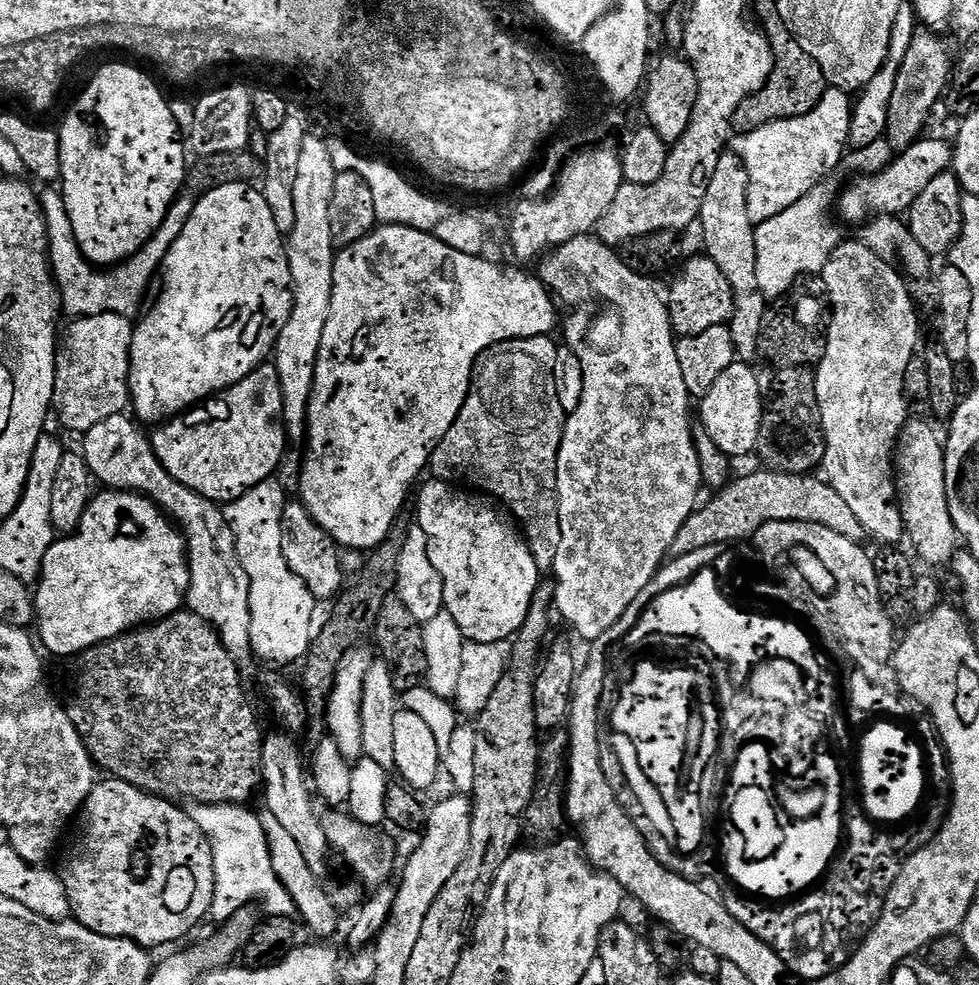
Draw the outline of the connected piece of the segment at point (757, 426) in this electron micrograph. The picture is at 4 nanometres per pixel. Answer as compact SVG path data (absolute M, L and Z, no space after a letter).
M743 362L732 364L724 370L721 377L718 378L718 382L714 382L714 386L710 386L710 390L698 404L698 420L699 423L700 420L704 423L703 431L729 458L744 456L747 452L755 450L756 443L761 443L765 415L766 407L764 408L764 396L760 393L760 380L756 377L755 370Z

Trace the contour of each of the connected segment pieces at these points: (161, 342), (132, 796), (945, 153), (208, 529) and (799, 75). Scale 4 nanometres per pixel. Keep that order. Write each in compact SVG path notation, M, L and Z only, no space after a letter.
M251 183L215 185L211 190L208 190L210 192L206 193L202 200L197 202L192 216L190 212L185 221L185 228L180 232L179 239L172 244L172 248L162 265L164 289L161 290L156 305L152 309L150 309L151 307L147 309L147 312L149 311L148 317L146 317L146 312L143 319L139 321L141 324L137 326L136 334L133 338L131 335L130 338L130 404L134 412L136 408L137 413L135 412L135 415L141 421L163 421L165 419L164 412L168 412L167 414L183 413L185 410L207 400L208 397L224 391L225 388L231 388L232 385L242 382L242 378L246 378L254 369L259 368L273 355L286 322L290 322L294 292L292 289L292 267L288 265L286 240L280 231L276 215L272 212L269 197L264 197L258 188Z
M104 778L97 783L78 820L81 836L76 857L62 872L70 912L79 923L103 936L122 936L155 950L159 944L182 939L203 916L209 915L215 894L212 845L187 811L172 804L171 799L153 796L125 780Z
M917 139L909 143L904 153L897 155L892 163L878 173L865 175L864 180L852 184L848 189L841 191L838 196L838 208L850 223L859 225L869 218L877 216L895 216L907 213L922 190L929 186L934 178L943 172L949 171L954 155L953 149L948 148L940 140Z
M121 414L106 418L106 422L98 422L98 426L83 433L82 453L88 468L99 483L100 480L104 483L105 489L144 493L179 522L188 542L192 570L187 607L210 621L229 649L247 649L252 642L252 583L248 571L240 565L233 529L222 519L221 509L216 509L219 507L213 501L204 499L171 476L152 449L149 433L144 433L139 426L131 415Z
M783 35L771 37L776 61L770 78L764 83L762 90L747 96L734 114L732 126L737 133L753 132L775 120L804 116L810 110L814 110L814 106L818 106L822 98L826 81L818 62L814 62L814 58L806 54L806 50L799 48L791 35Z

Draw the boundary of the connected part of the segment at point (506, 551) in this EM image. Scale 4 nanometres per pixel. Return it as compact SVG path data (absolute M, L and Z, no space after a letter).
M444 478L435 479L428 481L425 479L419 485L421 488L418 527L428 536L432 567L444 582L443 603L448 603L447 611L457 620L465 637L471 643L511 641L519 633L522 622L526 622L534 594L542 583L542 577L540 577L542 569L537 566L532 549L528 547L525 537L517 531L513 521L507 515L504 517L499 512L501 509L487 495L477 494L463 487L455 488L452 485L455 483Z

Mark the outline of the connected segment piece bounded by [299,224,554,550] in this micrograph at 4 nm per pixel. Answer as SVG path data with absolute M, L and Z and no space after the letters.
M385 224L377 227L376 231L372 232L366 238L359 241L357 244L352 244L351 247L343 249L336 257L336 265L334 266L334 286L332 287L332 297L330 298L330 314L326 322L326 330L322 338L322 346L320 347L320 359L317 361L316 382L312 392L312 401L308 404L310 413L310 423L306 428L306 441L308 440L308 453L304 456L304 469L300 472L300 496L299 499L304 506L312 514L313 517L331 535L335 538L341 549L348 548L368 548L374 550L380 545L384 539L390 534L390 530L397 527L400 516L400 511L404 508L404 499L408 496L408 491L421 479L420 471L425 467L429 467L432 459L432 451L436 449L437 444L444 439L444 436L450 430L450 426L454 426L454 422L458 418L458 414L462 410L462 406L466 402L469 392L472 391L472 363L479 361L489 350L495 349L503 340L516 340L512 342L524 342L520 340L528 340L531 336L544 336L552 328L552 304L554 305L554 297L548 291L543 279L537 278L535 275L527 276L524 272L519 272L516 268L499 268L496 264L491 264L490 261L484 260L483 255L471 256L470 254L462 254L458 250L454 250L450 246L446 246L432 232L423 232L417 228L407 228L404 224Z

